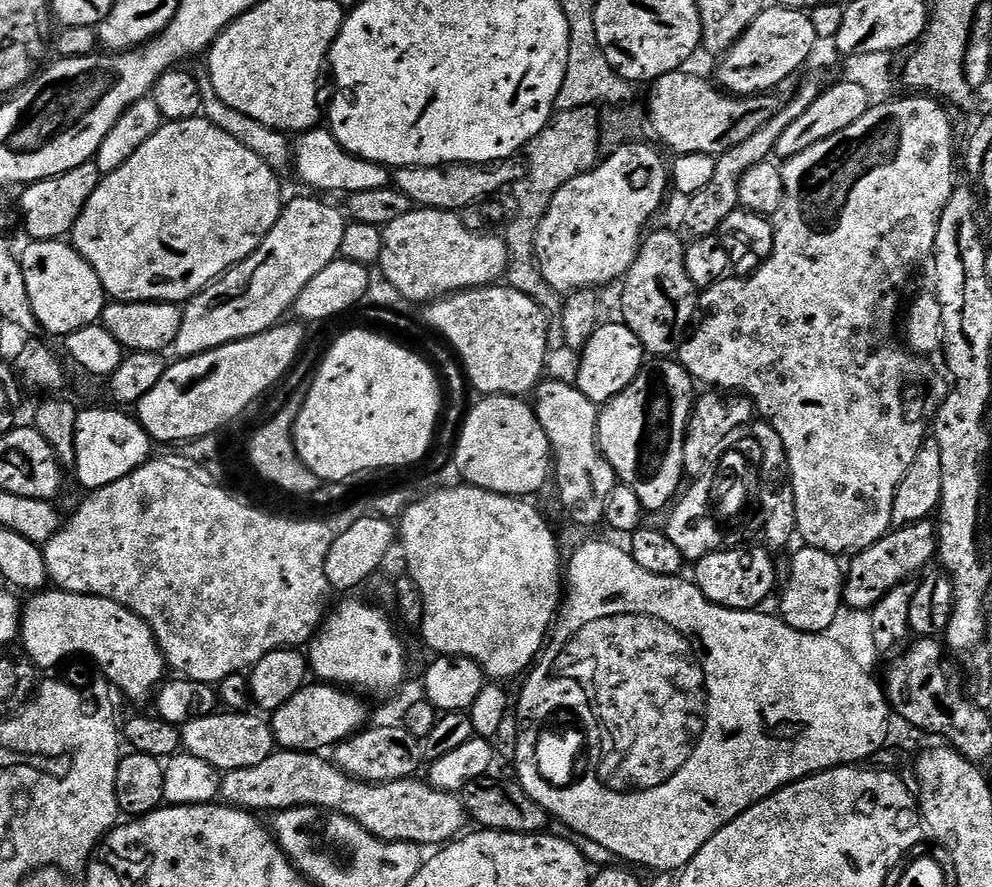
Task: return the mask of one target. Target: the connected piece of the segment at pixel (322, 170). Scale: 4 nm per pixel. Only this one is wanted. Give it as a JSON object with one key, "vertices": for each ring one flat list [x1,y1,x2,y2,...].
{"vertices":[[317,126,305,132,294,144,294,172,320,192,344,192,351,194,362,190,382,190,389,187,390,172,385,165,364,160,353,152,347,152,332,136,327,127]]}

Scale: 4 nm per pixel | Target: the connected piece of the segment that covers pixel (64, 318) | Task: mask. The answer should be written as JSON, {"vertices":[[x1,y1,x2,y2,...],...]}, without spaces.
{"vertices":[[32,240,29,245,24,256,22,254,22,263,27,293,41,329,45,333,48,331,52,336,63,338,74,330,86,327,87,324,97,323,104,315,106,293,98,274,94,274,94,270,76,253,71,243,64,240]]}

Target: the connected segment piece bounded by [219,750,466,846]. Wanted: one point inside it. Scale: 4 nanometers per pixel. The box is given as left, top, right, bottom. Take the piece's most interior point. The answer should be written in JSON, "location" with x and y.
{"location":[411,811]}

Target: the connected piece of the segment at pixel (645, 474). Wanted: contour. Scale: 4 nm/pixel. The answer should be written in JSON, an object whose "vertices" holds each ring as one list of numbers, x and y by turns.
{"vertices":[[664,358,656,362,653,368,645,367,625,392,603,405,598,416,600,451,608,459,618,480,620,476,619,483,632,488,649,513,669,507,677,497,676,487,685,477,685,448,682,443,682,433,675,426,678,396,696,396,695,383,683,364,672,358]]}

